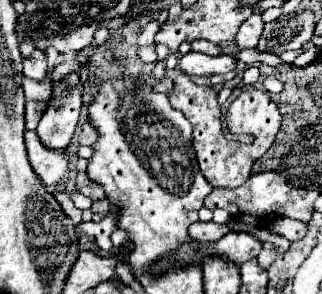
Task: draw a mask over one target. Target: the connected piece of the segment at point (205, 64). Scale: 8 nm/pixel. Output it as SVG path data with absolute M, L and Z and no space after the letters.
M187 53L179 59L179 69L187 75L217 75L227 73L235 65L235 59L229 55L209 57L203 53Z

